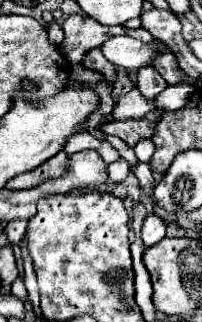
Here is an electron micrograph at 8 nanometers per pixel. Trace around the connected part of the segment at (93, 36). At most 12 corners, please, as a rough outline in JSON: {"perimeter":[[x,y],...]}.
{"perimeter":[[89,16],[63,22],[61,50],[79,64],[91,48],[117,34],[153,40],[145,28],[103,26]]}

